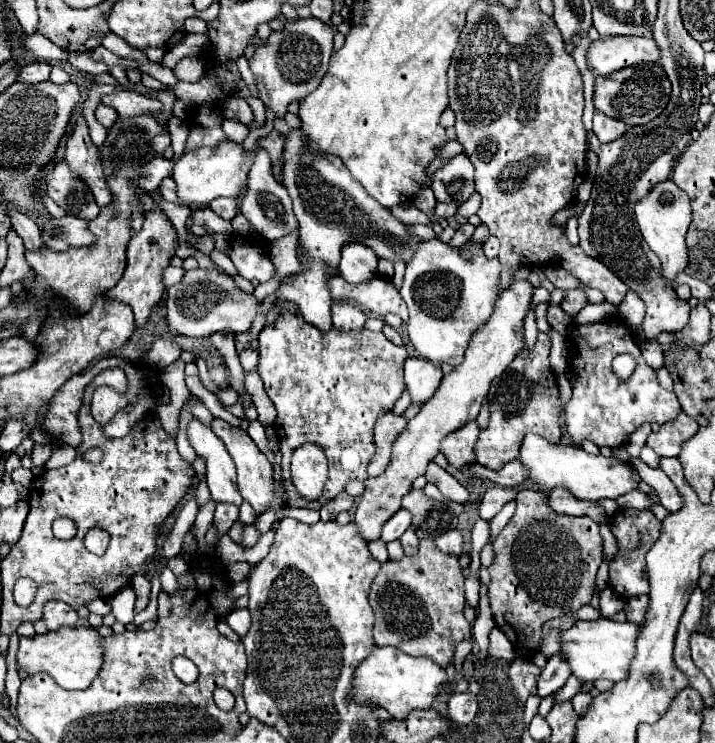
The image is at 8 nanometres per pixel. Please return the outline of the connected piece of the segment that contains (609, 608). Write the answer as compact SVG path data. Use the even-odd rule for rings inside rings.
M607 586L607 588L601 592L599 610L601 610L607 618L613 618L619 610L623 610L623 598L621 598L613 588Z

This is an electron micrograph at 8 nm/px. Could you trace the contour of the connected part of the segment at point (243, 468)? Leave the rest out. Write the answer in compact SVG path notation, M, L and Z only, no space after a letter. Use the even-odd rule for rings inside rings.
M213 418L211 430L217 432L217 436L219 436L219 438L223 440L223 444L227 446L231 458L235 460L235 466L237 466L237 488L239 488L239 494L243 496L243 500L249 502L257 514L269 510L269 504L271 504L271 500L273 500L273 484L271 484L273 468L271 468L271 464L269 464L267 456L261 454L261 450L255 446L255 442L249 438L249 434L247 434L243 428L231 426L231 424L227 424L227 422L221 420L221 418Z

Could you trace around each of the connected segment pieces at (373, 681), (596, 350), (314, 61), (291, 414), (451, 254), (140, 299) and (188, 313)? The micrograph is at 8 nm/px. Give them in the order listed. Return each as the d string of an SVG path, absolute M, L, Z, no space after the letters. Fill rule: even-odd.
M375 648L355 670L351 696L357 704L375 704L385 708L393 718L405 718L415 708L429 708L439 692L441 684L447 680L443 668L433 664L429 658L413 658L401 654L397 648Z
M601 320L577 324L569 332L569 338L573 338L577 350L575 374L571 382L573 396L565 406L567 434L573 444L581 446L585 440L591 440L599 448L607 446L615 450L621 448L643 422L665 424L681 414L681 404L675 392L667 392L657 384L655 370L643 360L639 340L625 322ZM621 352L629 352L637 360L635 374L625 382L621 382L611 370L611 360Z
M297 18L285 20L283 30L271 32L267 42L257 46L253 58L249 58L249 68L255 76L261 102L265 108L273 110L277 118L287 114L287 106L291 102L303 100L321 84L333 52L333 36L335 28L325 22L317 18Z
M281 310L281 314L279 314L279 316L277 316L277 320L275 320L275 324L271 324L271 326L265 326L265 328L263 328L263 330L261 330L261 334L259 334L259 374L261 374L261 378L263 378L263 384L265 384L265 390L267 390L267 394L269 394L269 398L271 398L271 402L273 402L273 404L275 404L275 408L277 408L277 420L275 420L275 426L273 426L273 428L275 428L275 432L277 432L277 438L279 438L279 444L281 444L281 454L283 454L283 460L281 460L281 468L283 468L283 478L285 478L285 480L287 480L287 484L289 484L289 464L291 464L291 454L293 454L293 450L295 450L295 448L297 448L297 446L301 446L301 444L305 444L305 442L315 442L315 444L319 444L319 446L321 446L321 448L323 448L323 450L325 450L325 456L327 456L327 460L329 460L329 480L327 480L327 486L325 486L325 490L323 490L323 494L321 494L321 498L319 498L319 500L317 500L317 502L307 502L307 500L303 500L303 498L301 498L301 496L299 496L299 494L297 494L297 490L295 490L295 488L293 488L293 486L291 486L291 484L289 484L289 486L287 486L287 484L285 484L285 494L287 494L287 506L289 506L289 508L311 508L311 510L319 510L319 508L321 508L321 506L323 506L323 504L325 504L325 502L327 502L327 500L331 500L331 498L335 498L335 496L337 496L337 494L339 494L339 492L343 492L343 488L345 488L345 484L347 484L347 482L349 482L349 480L361 480L361 482L363 482L363 480L367 480L367 466L369 466L369 460L371 460L371 456L373 456L373 452L375 452L375 450L377 450L377 446L375 446L375 442L373 442L373 426L375 426L375 420L377 420L377 416L379 416L379 414L381 414L381 412L385 412L385 410L387 410L387 408L393 408L393 404L395 404L395 402L397 402L397 400L399 400L399 396L401 396L401 392L403 392L403 388L405 388L405 382L403 382L403 362L405 362L405 360L407 360L407 350L405 350L405 346L395 346L395 344L393 344L393 342L389 342L389 340L387 340L387 338L385 338L385 336L383 336L383 332L369 332L369 330L365 330L365 328L363 328L363 330L357 330L357 334L341 334L341 332L339 332L339 330L331 330L331 332L329 332L329 334L321 334L321 330L317 330L317 328L315 328L315 326L309 326L309 324L307 324L307 322L305 322L305 320L303 320L303 318L301 318L301 314L291 314L291 312L285 312L285 310Z
M433 238L417 244L413 258L407 262L399 294L409 308L409 340L421 358L437 364L461 364L473 330L477 330L477 326L489 318L489 312L493 312L501 270L503 266L497 258L489 260L483 254L481 242L453 248L447 242Z
M155 190L151 194L153 198L153 210L145 212L145 222L139 234L133 234L129 246L127 246L127 268L123 278L107 292L109 298L125 302L133 308L135 312L135 324L143 326L147 322L147 316L151 312L151 308L161 300L163 292L165 292L165 284L163 284L163 270L169 266L171 258L175 256L175 250L179 248L179 238L177 232L171 224L171 220L167 218L167 214L159 208L159 200L161 194L159 190Z
M197 268L185 272L183 280L169 288L167 298L167 322L169 332L179 336L193 336L193 338L205 338L213 332L231 330L235 336L245 334L251 330L251 324L255 320L255 314L261 310L263 302L255 298L255 294L243 292L235 280L219 270L213 268Z

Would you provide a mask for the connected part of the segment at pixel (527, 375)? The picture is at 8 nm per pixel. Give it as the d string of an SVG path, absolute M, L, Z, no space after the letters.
M539 332L537 344L533 348L521 350L517 358L509 364L509 370L505 370L505 374L501 374L497 382L493 382L489 396L487 396L489 410L491 410L491 422L485 430L481 430L479 440L475 444L475 456L479 464L491 470L499 470L505 462L515 460L519 454L521 438L527 432L535 432L553 444L559 442L561 402L559 402L557 382L553 378L555 374L549 366L549 348L551 348L549 336Z

